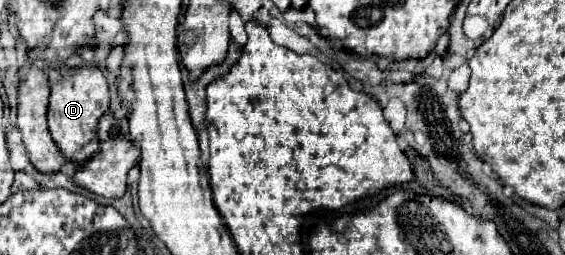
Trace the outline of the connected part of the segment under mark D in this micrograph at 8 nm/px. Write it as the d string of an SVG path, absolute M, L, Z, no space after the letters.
M78 67L70 71L74 73L64 75L64 83L52 83L48 127L54 143L60 147L64 157L74 165L82 165L98 153L98 121L110 109L110 93L102 71L92 67Z

